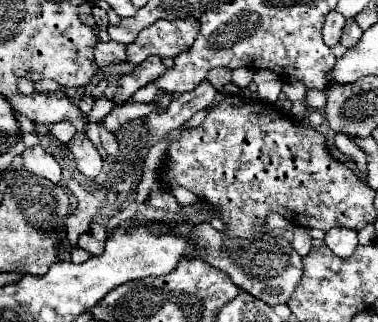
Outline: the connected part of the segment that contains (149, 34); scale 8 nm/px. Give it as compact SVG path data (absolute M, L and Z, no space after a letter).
M158 20L144 28L132 44L126 48L126 62L138 66L148 56L158 54L162 58L174 58L178 52L190 48L198 36L198 20Z

